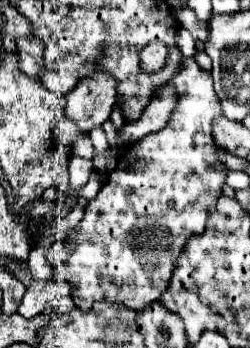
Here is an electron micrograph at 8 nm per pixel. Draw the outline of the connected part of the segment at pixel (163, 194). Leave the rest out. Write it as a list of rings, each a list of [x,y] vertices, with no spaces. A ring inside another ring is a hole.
[[[184,59],[182,69],[170,83],[176,87],[180,99],[168,125],[160,133],[146,135],[124,153],[124,169],[116,169],[108,175],[98,197],[88,203],[82,223],[68,235],[66,243],[74,247],[68,263],[54,267],[56,279],[70,283],[74,305],[80,311],[90,311],[92,305],[100,301],[142,311],[148,303],[158,301],[168,287],[176,257],[182,253],[190,235],[200,235],[204,231],[206,217],[214,211],[216,199],[226,183],[226,167],[218,163],[212,137],[212,121],[222,115],[222,107],[214,93],[210,73],[202,71],[194,59]]]

